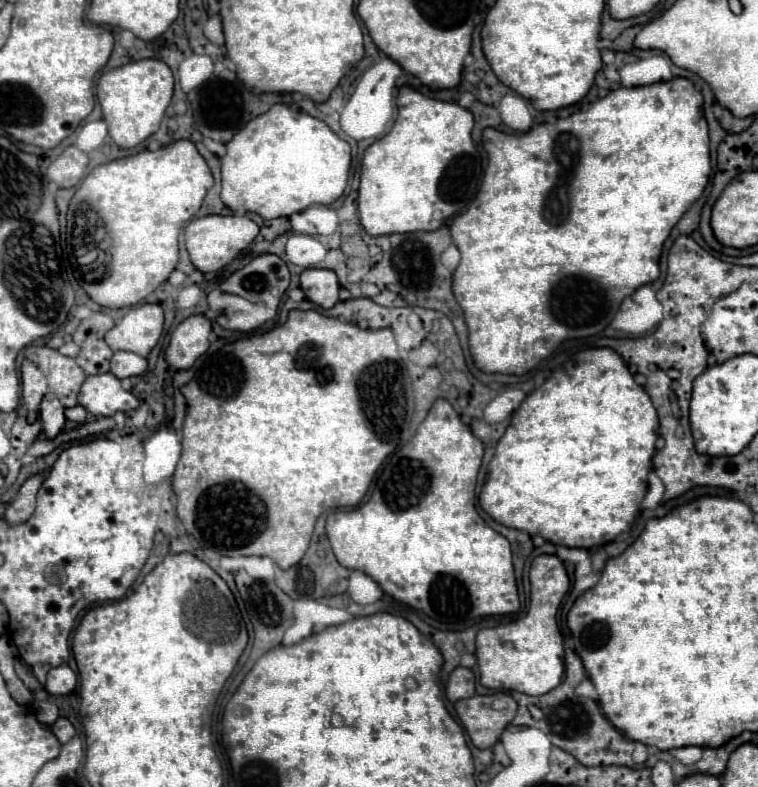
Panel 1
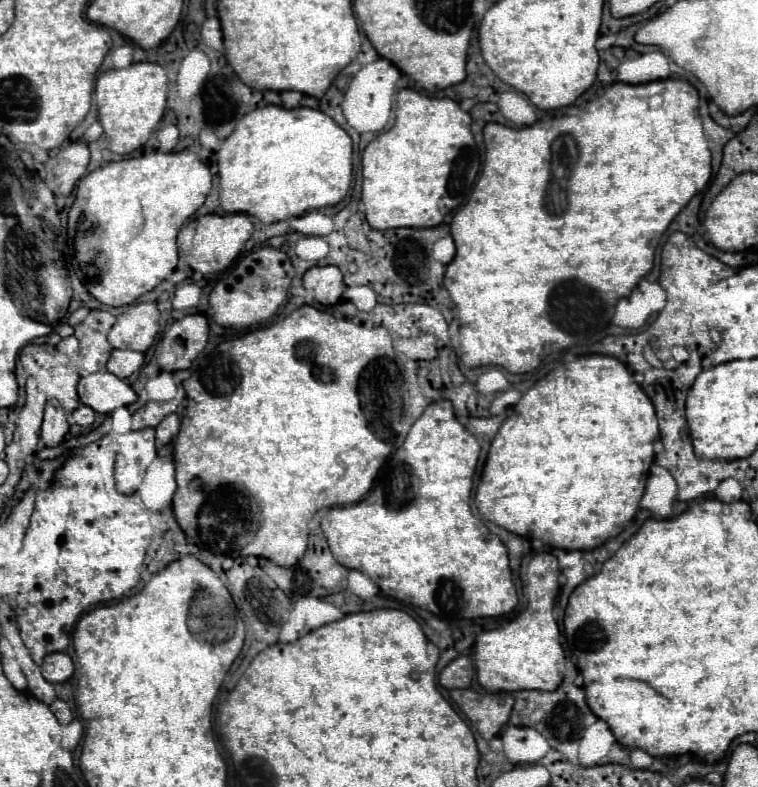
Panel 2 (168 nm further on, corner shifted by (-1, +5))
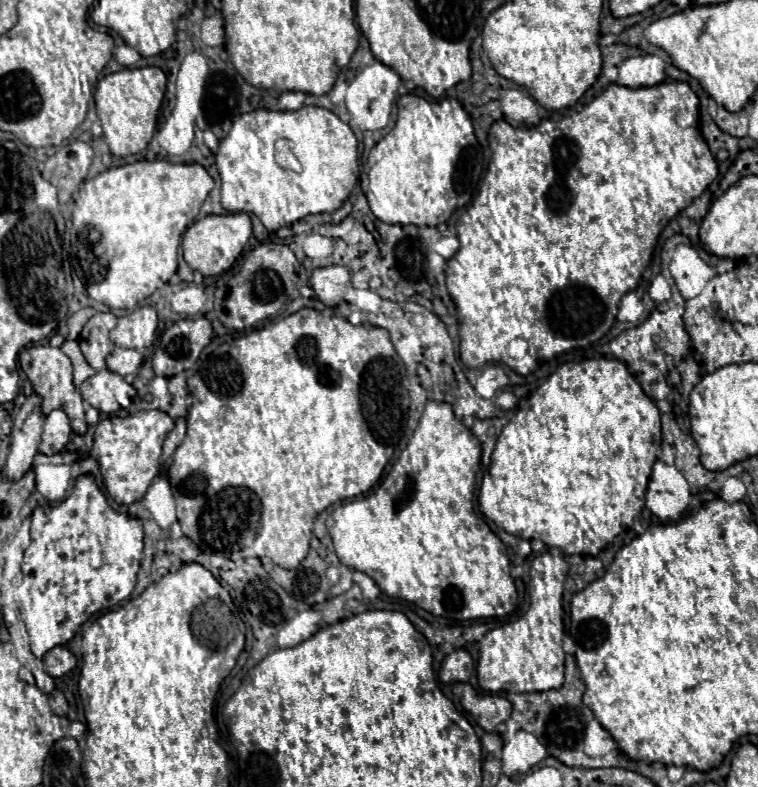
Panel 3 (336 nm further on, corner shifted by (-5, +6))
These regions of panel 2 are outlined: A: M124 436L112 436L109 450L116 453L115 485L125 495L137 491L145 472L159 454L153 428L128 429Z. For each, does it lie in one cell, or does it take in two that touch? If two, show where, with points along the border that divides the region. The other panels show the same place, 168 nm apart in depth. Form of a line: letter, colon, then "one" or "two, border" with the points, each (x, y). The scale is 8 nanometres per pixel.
A: one

